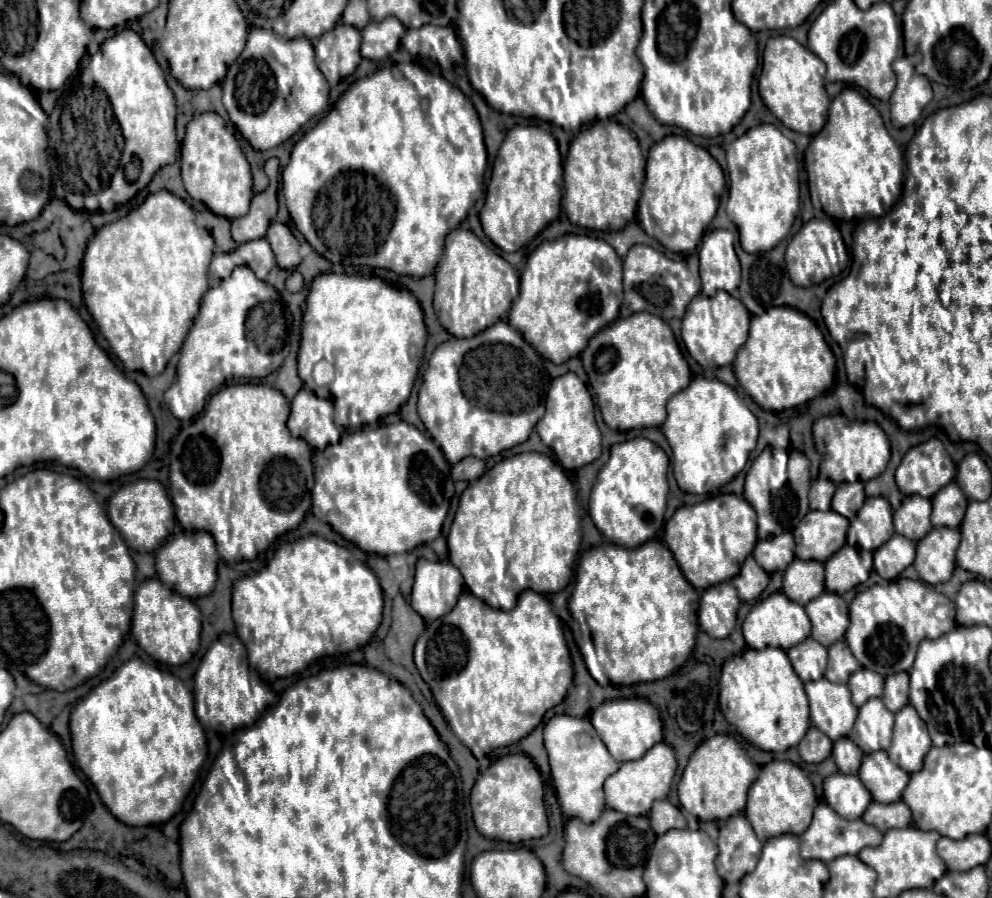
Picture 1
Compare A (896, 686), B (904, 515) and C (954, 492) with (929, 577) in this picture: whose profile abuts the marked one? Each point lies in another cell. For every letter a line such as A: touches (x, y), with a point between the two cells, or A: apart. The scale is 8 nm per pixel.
A: apart
B: touches (925, 534)
C: touches (946, 526)

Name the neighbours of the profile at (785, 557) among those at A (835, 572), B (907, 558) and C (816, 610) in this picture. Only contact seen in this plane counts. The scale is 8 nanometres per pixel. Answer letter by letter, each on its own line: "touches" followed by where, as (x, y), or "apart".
A: apart
B: apart
C: apart

